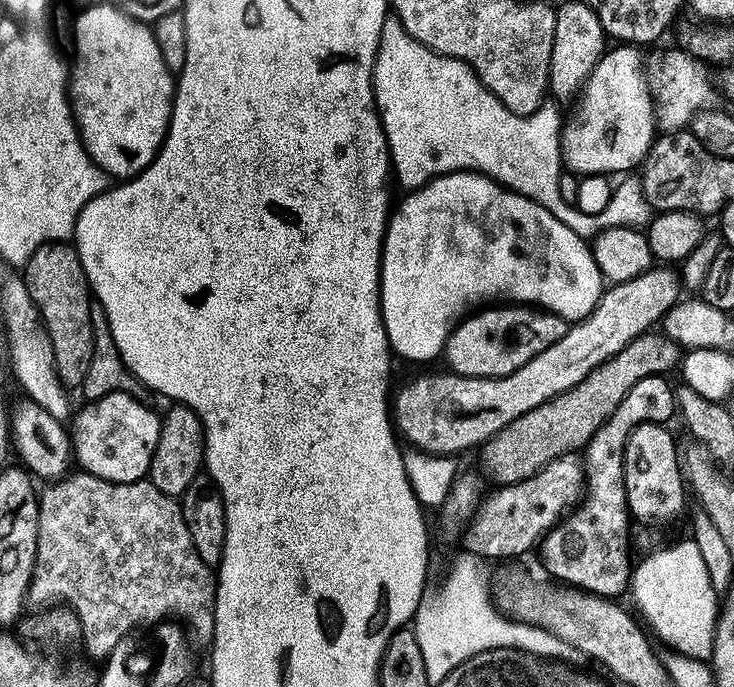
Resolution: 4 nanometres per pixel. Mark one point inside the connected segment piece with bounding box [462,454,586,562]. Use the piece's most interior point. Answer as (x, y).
(514, 518)

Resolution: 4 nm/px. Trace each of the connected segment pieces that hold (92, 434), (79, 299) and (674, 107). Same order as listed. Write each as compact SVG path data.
M115 392L85 403L85 408L75 413L70 439L75 463L83 471L115 484L133 484L147 477L158 446L161 417L155 416L142 401L129 392Z
M68 242L44 244L23 265L22 279L40 315L40 323L48 332L50 346L54 346L58 378L65 388L79 389L86 378L86 370L90 370L90 354L94 354L94 330L90 326L90 306L94 297L80 255Z
M677 50L677 52L664 52L661 56L656 56L646 64L646 75L648 78L648 93L652 96L652 103L656 113L656 126L661 133L667 134L670 132L685 131L691 125L692 119L699 114L699 112L711 109L712 104L718 98L718 88L712 80L708 77L709 69L705 67L701 61L696 57L691 56L686 51Z

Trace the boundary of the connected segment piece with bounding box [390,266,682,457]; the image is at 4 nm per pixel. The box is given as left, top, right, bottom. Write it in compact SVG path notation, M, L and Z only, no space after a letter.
M653 266L628 281L605 287L599 302L585 320L575 321L571 326L565 327L562 338L558 338L558 342L554 342L549 348L542 350L542 354L530 358L526 366L510 374L493 377L458 376L451 370L443 370L444 372L428 372L425 376L416 376L413 380L406 381L397 392L395 389L394 403L390 408L391 415L394 417L395 431L402 437L405 445L413 444L411 447L417 453L427 453L434 457L455 457L456 452L464 452L472 447L475 449L485 444L522 414L542 406L553 397L576 386L600 363L618 354L630 341L647 333L650 328L648 324L654 323L655 320L656 323L661 321L665 313L674 307L682 296L682 281L673 269L671 272L668 268L671 267Z

